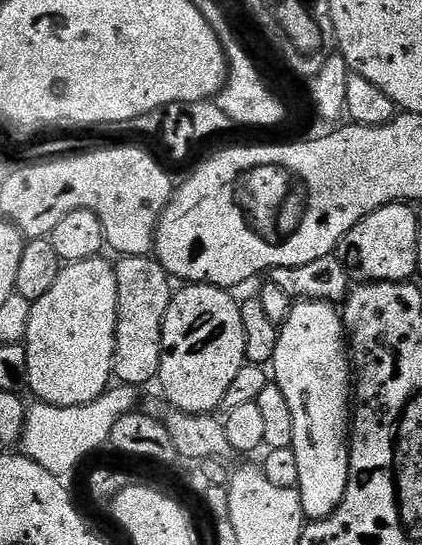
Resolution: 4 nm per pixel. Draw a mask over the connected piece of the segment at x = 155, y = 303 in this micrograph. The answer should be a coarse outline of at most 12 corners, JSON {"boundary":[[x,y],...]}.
{"boundary":[[153,256],[122,257],[113,372],[144,388],[161,367],[175,293]]}

